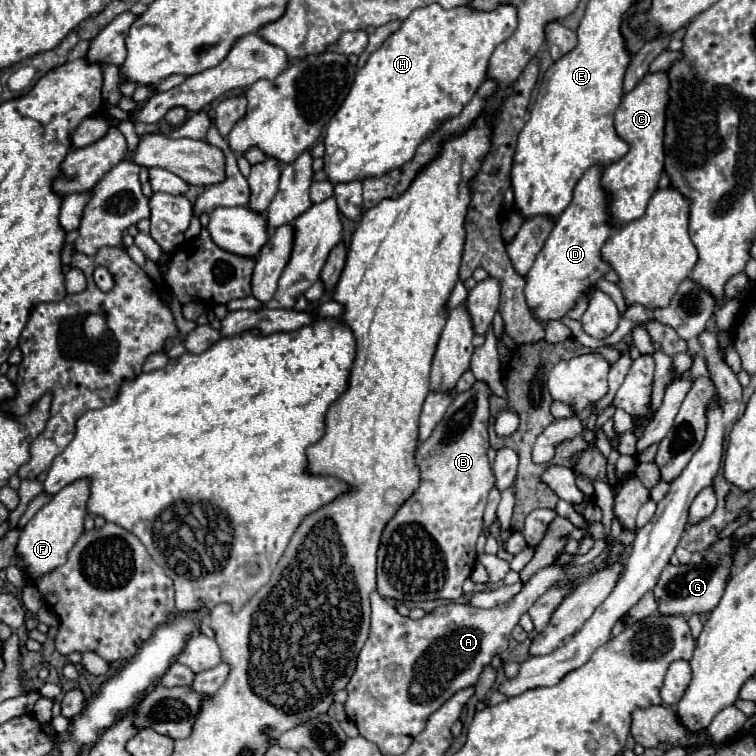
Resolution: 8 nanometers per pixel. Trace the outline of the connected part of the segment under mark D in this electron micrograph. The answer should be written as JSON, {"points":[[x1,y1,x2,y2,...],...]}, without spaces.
{"points":[[590,167,584,177,574,187,574,197,566,211,556,219,552,233,548,235,540,255,536,257,532,269,526,275,524,297,532,317,544,327,548,321,562,319,582,293,610,269,608,263,600,259,600,249,614,231,608,221,608,197,600,187,602,167]]}

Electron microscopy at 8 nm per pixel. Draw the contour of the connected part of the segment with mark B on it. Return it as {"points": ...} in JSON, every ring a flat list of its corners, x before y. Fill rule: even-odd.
{"points":[[476,381,470,391,458,393,432,435,418,445,416,465,420,467,420,487,388,521,378,549,378,593,384,599,454,601,462,595,462,583,470,577,476,563,476,539,482,531,482,515,488,493,494,487,494,473,486,457,490,419,488,395,490,387,484,381]]}

